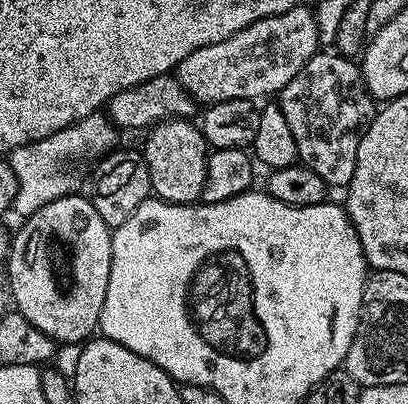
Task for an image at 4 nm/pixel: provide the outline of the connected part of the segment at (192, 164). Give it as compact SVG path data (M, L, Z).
M186 117L163 119L145 132L146 144L140 147L148 165L151 192L169 203L197 203L206 187L208 144L197 122Z

